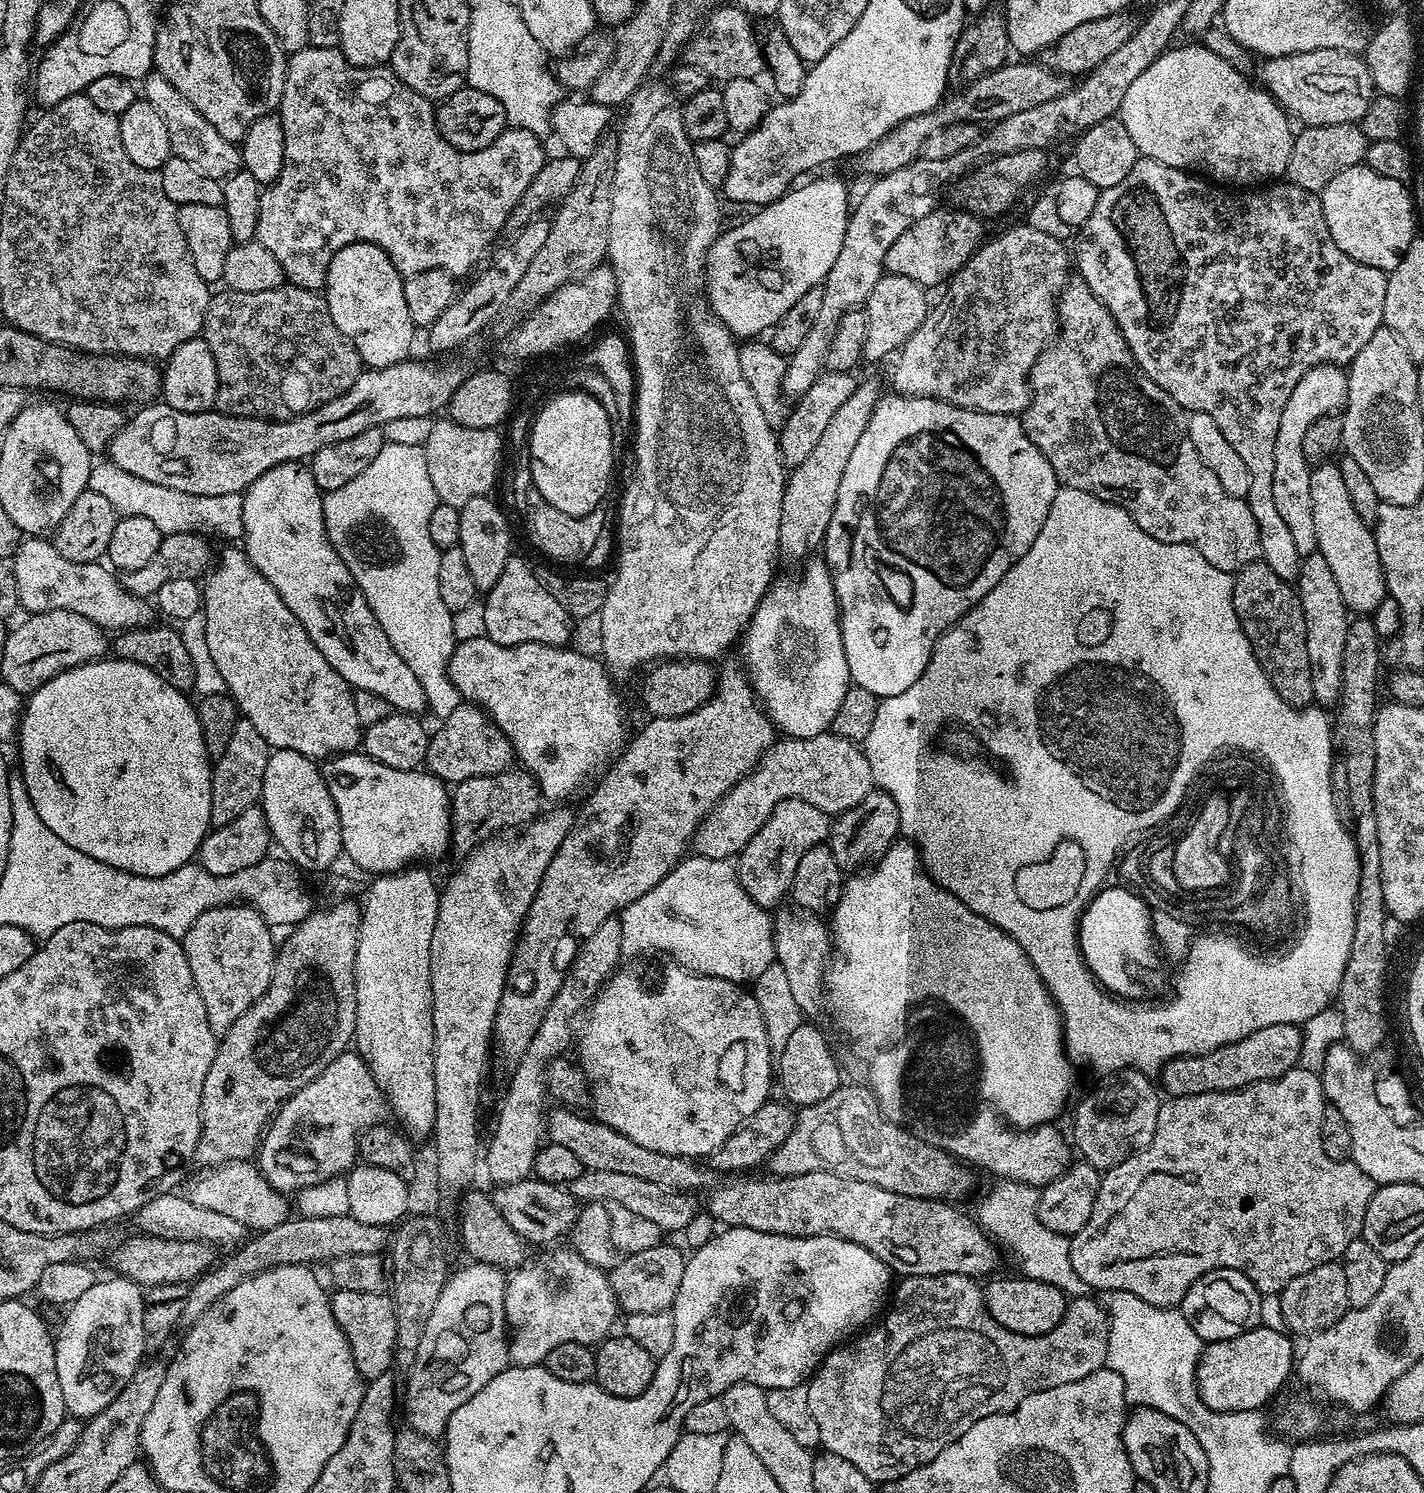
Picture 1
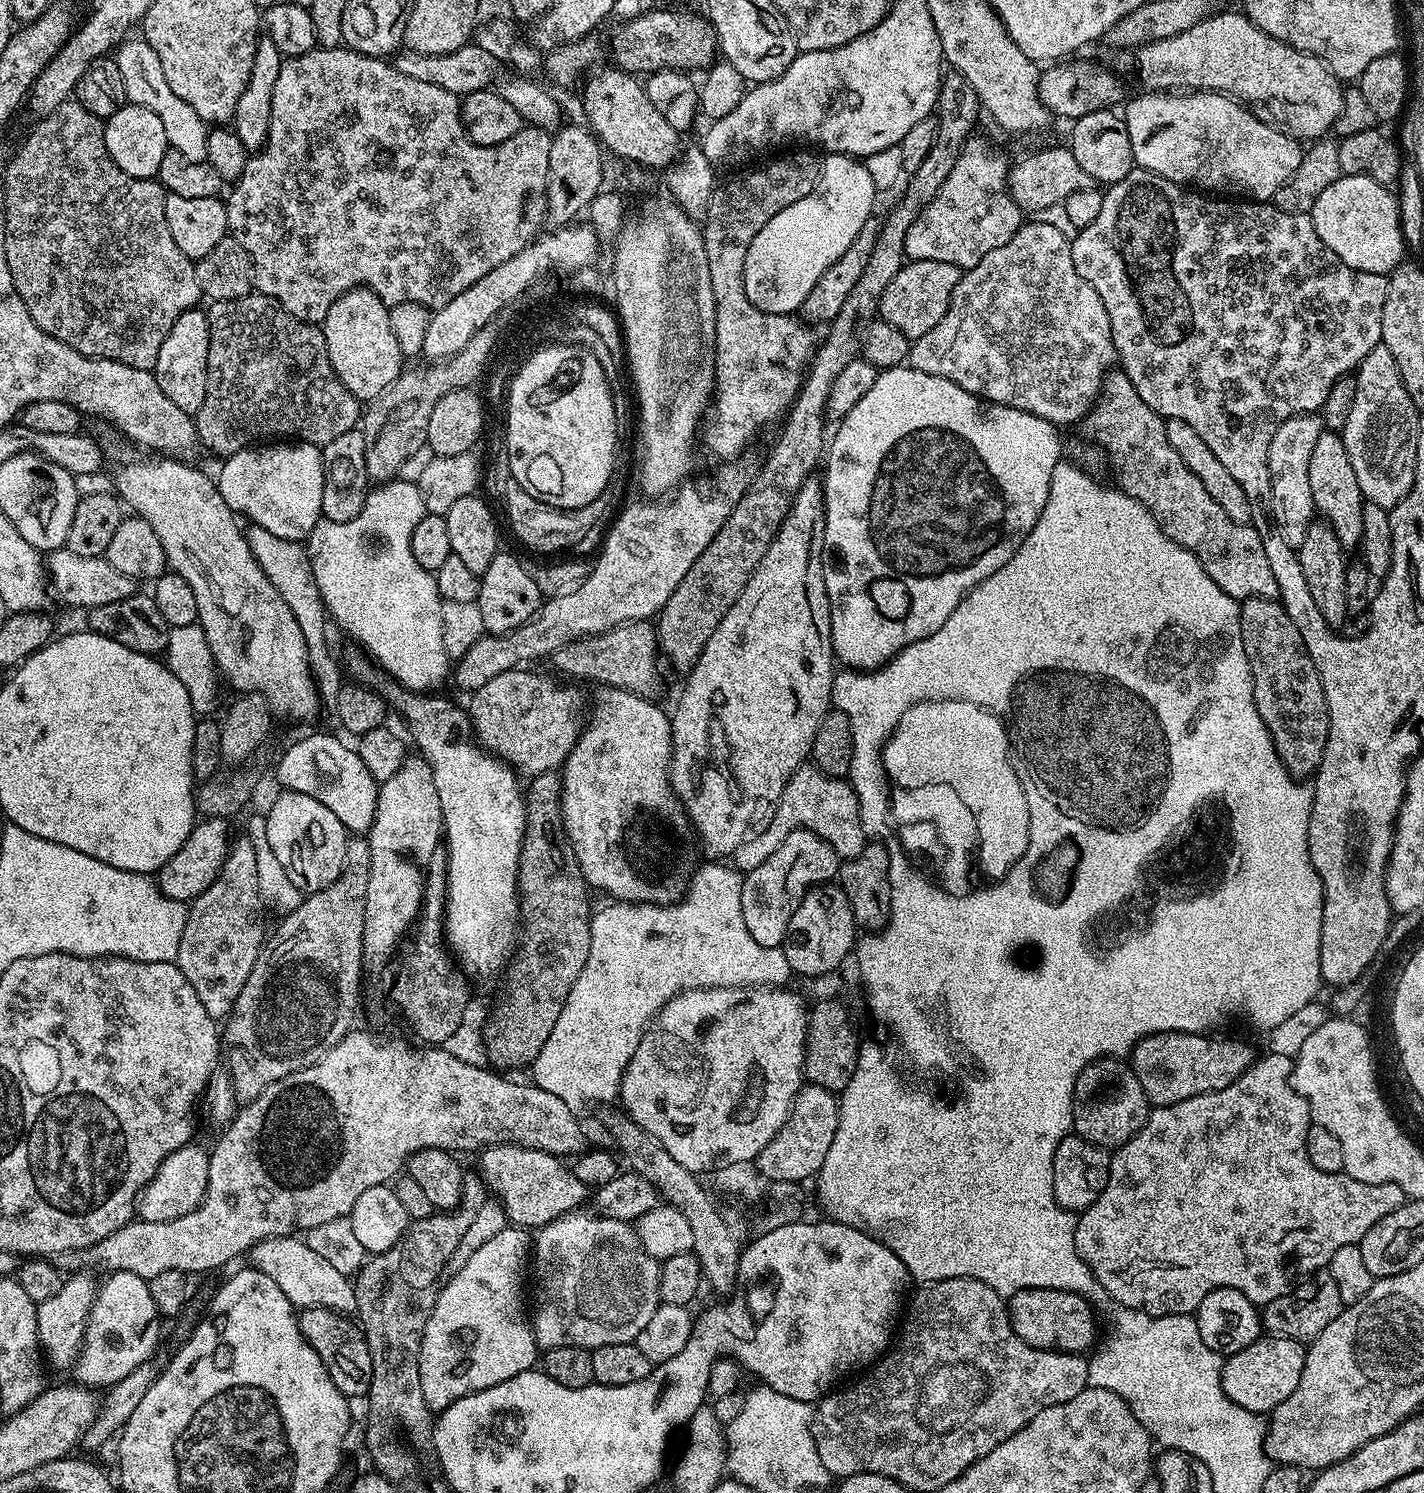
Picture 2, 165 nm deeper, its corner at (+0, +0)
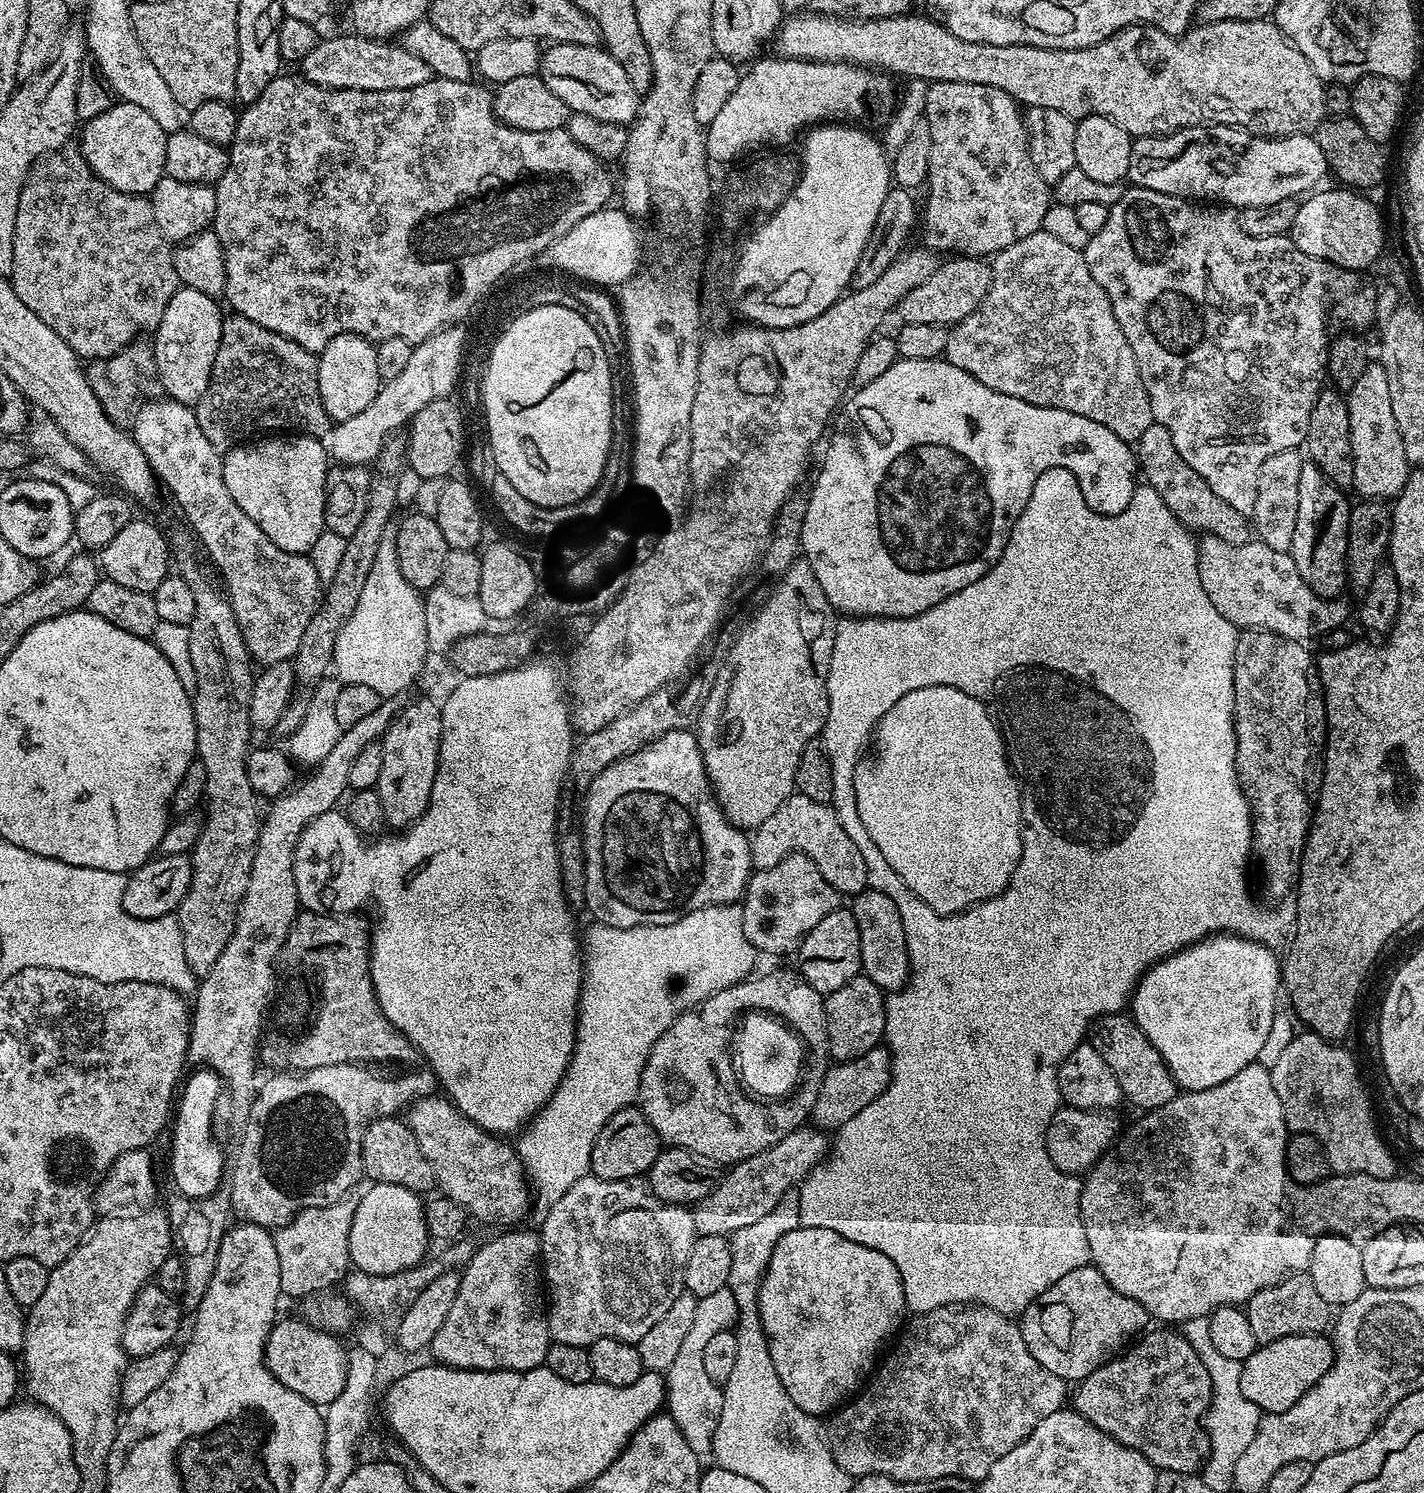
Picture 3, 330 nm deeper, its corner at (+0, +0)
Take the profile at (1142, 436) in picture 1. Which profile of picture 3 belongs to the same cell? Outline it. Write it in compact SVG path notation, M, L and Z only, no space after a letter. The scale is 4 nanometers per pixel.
M1207 534L1199 537L1198 551L1198 578L1202 582L1202 590L1206 590L1206 598L1214 602L1214 610L1218 610L1218 614L1222 614L1222 618L1226 618L1226 622L1233 624L1237 630L1273 632L1282 638L1309 642L1335 628L1345 627L1348 608L1343 604L1343 599L1314 594L1314 590L1306 586L1302 574L1298 574L1298 566L1294 566L1291 552L1270 550L1270 546L1255 538L1247 544L1230 544Z

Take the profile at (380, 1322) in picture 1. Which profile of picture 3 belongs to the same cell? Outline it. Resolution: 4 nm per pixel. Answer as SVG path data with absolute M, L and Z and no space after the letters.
M280 1318L273 1323L264 1347L268 1369L278 1382L294 1390L294 1394L302 1394L302 1398L311 1404L327 1406L342 1394L342 1388L346 1386L348 1348L340 1345L339 1335L309 1324L307 1319L299 1319Z

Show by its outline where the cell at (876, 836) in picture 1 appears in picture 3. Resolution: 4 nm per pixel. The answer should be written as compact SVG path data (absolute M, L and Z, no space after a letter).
M869 886L851 897L850 911L854 914L854 922L858 922L861 973L886 994L899 993L908 983L912 967L906 946L906 930L902 926L902 914L898 914L898 906L894 906L887 894Z

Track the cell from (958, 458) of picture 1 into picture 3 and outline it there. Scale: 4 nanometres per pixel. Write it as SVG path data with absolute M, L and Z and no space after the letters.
M897 359L886 374L874 378L870 386L855 389L843 401L835 421L836 433L828 444L828 453L824 456L824 465L812 484L812 493L807 493L808 509L802 522L800 550L803 559L814 570L814 578L818 578L818 586L822 586L822 594L832 603L837 613L847 614L852 618L866 616L893 616L894 618L910 618L930 610L938 602L942 602L950 594L958 594L958 590L966 590L970 582L978 582L982 574L986 574L998 562L1006 542L1010 538L1013 526L1018 522L1022 510L1026 510L1026 502L1030 502L1030 494L1034 490L1034 482L1046 470L1065 468L1078 478L1085 478L1096 472L1092 480L1101 486L1100 492L1108 496L1107 515L1117 516L1130 506L1130 498L1134 498L1138 487L1138 465L1133 445L1129 441L1118 438L1114 430L1106 430L1102 422L1093 422L1090 418L1082 418L1082 414L1070 414L1070 410L1058 410L1046 406L1034 406L1030 402L1022 402L1022 398L1010 398L1010 394L998 394L998 390L990 390L990 386L982 386L974 374L966 374L966 370L958 370L946 359L939 360L902 360Z

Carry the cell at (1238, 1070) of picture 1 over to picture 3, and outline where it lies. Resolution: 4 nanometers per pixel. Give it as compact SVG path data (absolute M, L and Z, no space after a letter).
M1115 1012L1109 1016L1099 1016L1091 1029L1090 1043L1102 1054L1102 1062L1114 1070L1123 1099L1140 1108L1139 1111L1152 1111L1161 1108L1178 1094L1170 1070L1164 1064L1162 1054L1146 1038L1146 1034L1131 1015Z

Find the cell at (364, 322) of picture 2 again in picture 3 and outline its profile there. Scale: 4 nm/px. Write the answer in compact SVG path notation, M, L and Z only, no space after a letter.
M338 334L338 338L330 338L330 343L318 353L317 376L318 394L332 422L362 414L380 393L382 381L378 374L376 344L358 334Z

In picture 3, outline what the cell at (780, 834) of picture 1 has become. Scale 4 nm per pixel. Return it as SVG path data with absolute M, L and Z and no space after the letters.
M791 852L774 866L753 871L749 876L742 897L742 926L757 953L791 957L799 949L805 934L814 930L826 914L841 904L840 892L822 878L822 870L818 870L818 866L801 852Z

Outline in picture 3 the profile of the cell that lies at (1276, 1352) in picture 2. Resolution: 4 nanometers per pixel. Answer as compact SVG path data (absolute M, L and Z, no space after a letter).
M1327 1335L1315 1336L1291 1336L1290 1338L1278 1338L1269 1344L1257 1346L1250 1358L1242 1361L1242 1394L1254 1402L1254 1406L1263 1409L1267 1404L1272 1406L1287 1406L1296 1404L1302 1394L1306 1394L1308 1388L1312 1388L1330 1370L1330 1366L1336 1358L1336 1350Z

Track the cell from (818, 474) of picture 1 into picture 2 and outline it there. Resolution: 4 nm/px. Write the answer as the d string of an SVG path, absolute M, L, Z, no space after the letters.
M809 478L798 490L774 542L770 542L770 550L758 562L758 566L752 571L752 576L748 580L747 586L738 594L734 606L726 610L722 622L712 629L710 638L706 646L700 649L699 656L696 657L690 671L687 673L688 681L684 684L684 689L680 692L680 701L676 704L676 709L671 709L670 719L672 722L672 767L670 769L670 779L672 786L676 790L676 795L693 829L698 833L699 843L709 852L712 858L728 858L736 853L738 846L743 844L749 835L748 827L752 824L752 819L756 816L756 811L760 808L763 800L775 802L780 799L784 792L784 787L788 784L788 779L799 770L805 767L806 761L812 754L812 743L814 734L818 734L818 722L833 707L832 702L832 682L834 679L834 653L832 650L832 615L830 614L830 602L828 601L828 591L824 581L824 570L826 567L826 556L824 550L824 531L826 530L826 510L824 509L824 485L819 479Z

